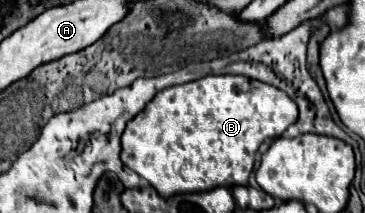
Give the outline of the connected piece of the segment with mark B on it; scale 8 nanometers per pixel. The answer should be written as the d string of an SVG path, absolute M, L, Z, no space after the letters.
M208 75L198 81L174 85L154 95L152 103L128 121L122 135L122 163L146 179L162 197L200 193L214 187L246 185L262 141L280 137L298 117L298 107L284 91L238 75Z

